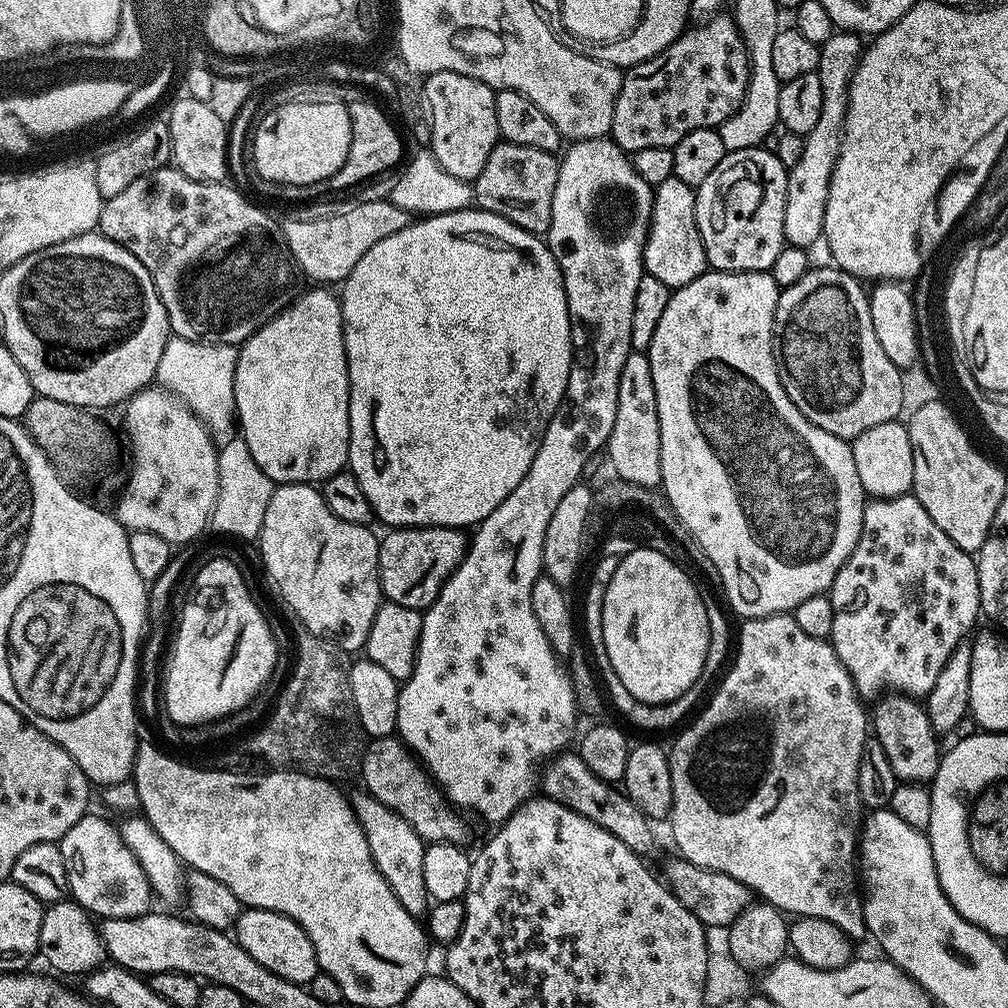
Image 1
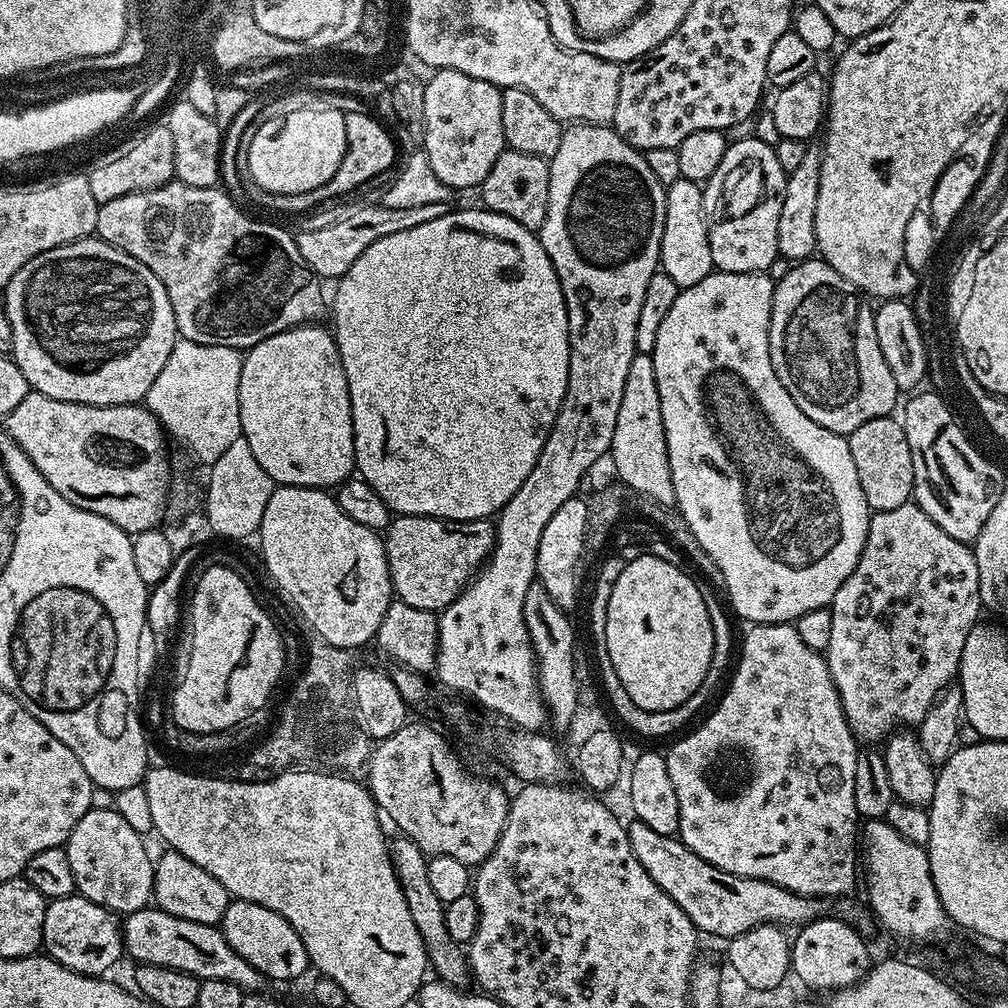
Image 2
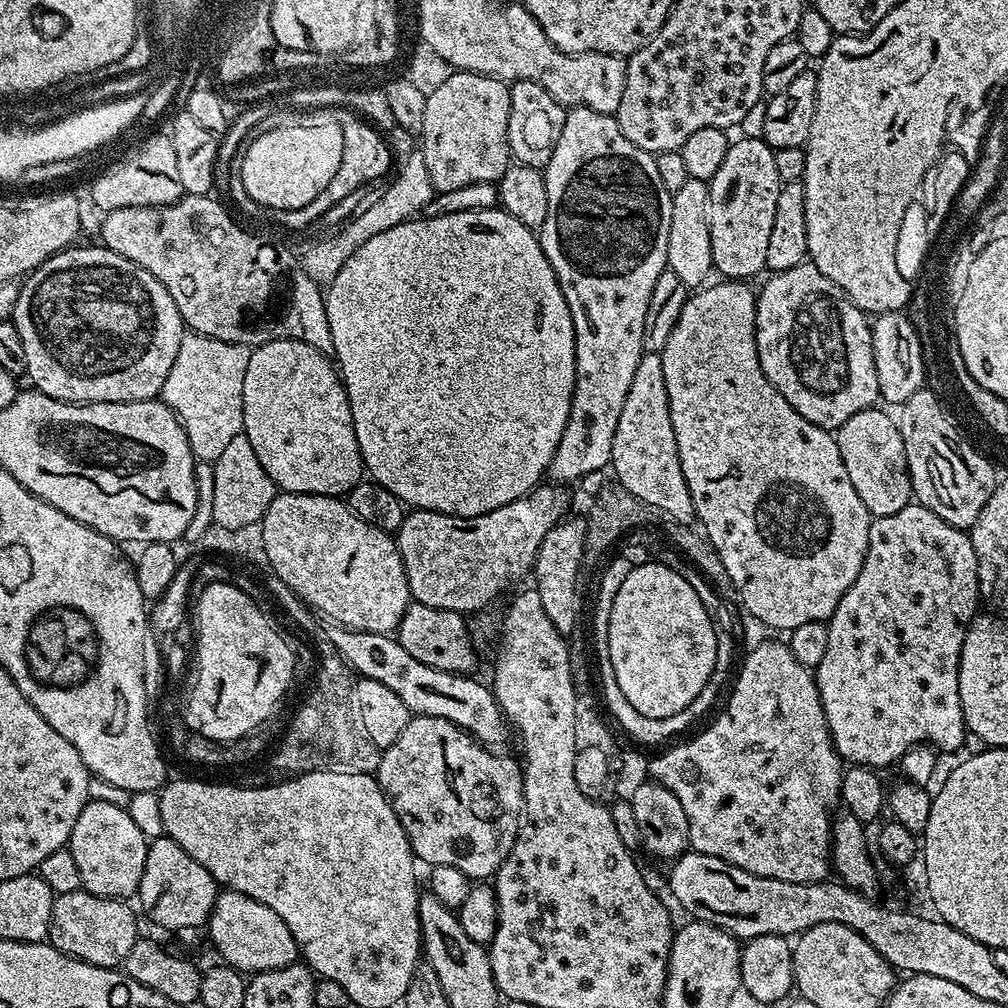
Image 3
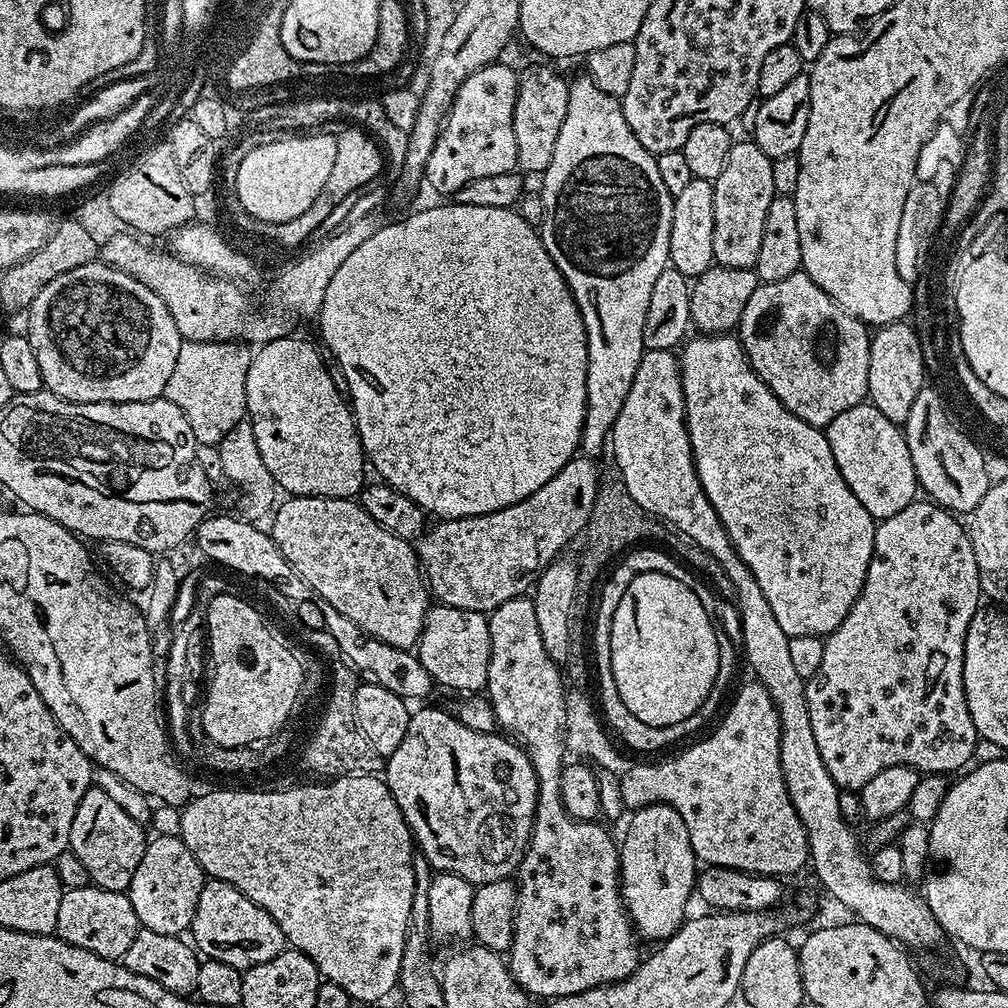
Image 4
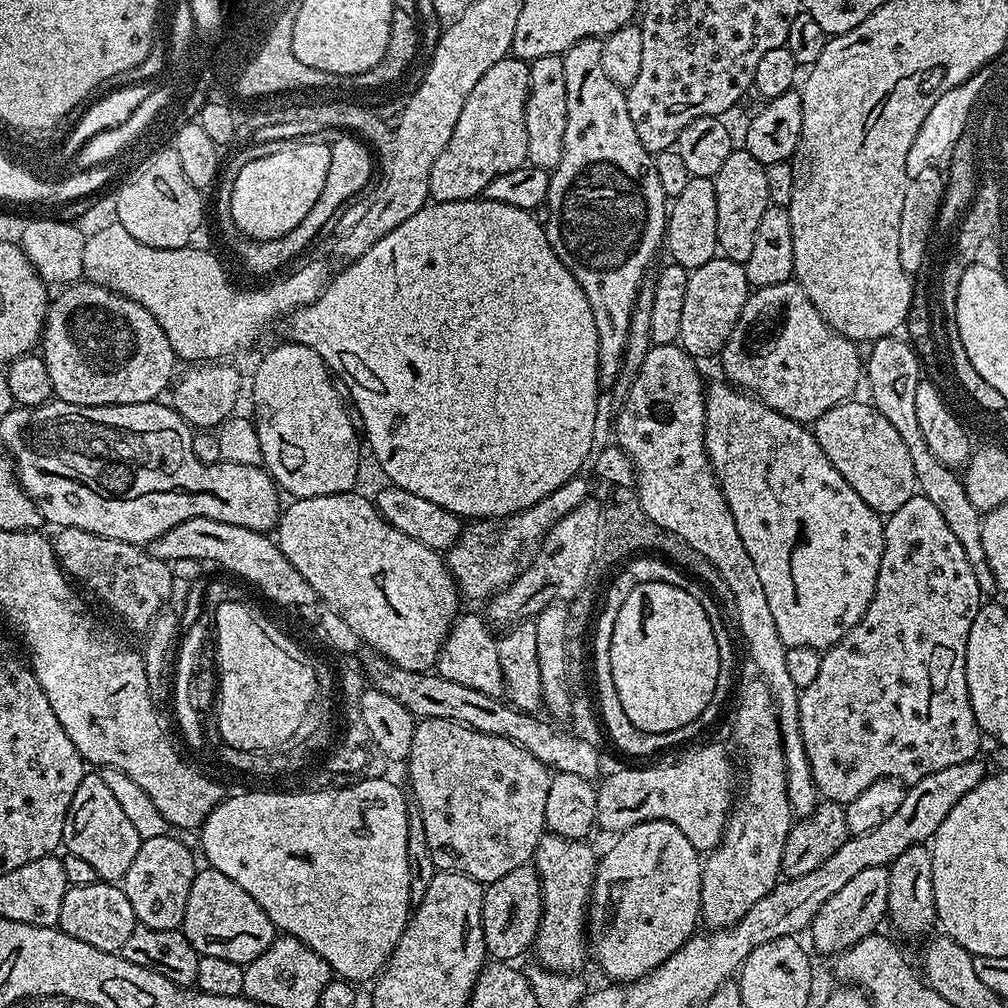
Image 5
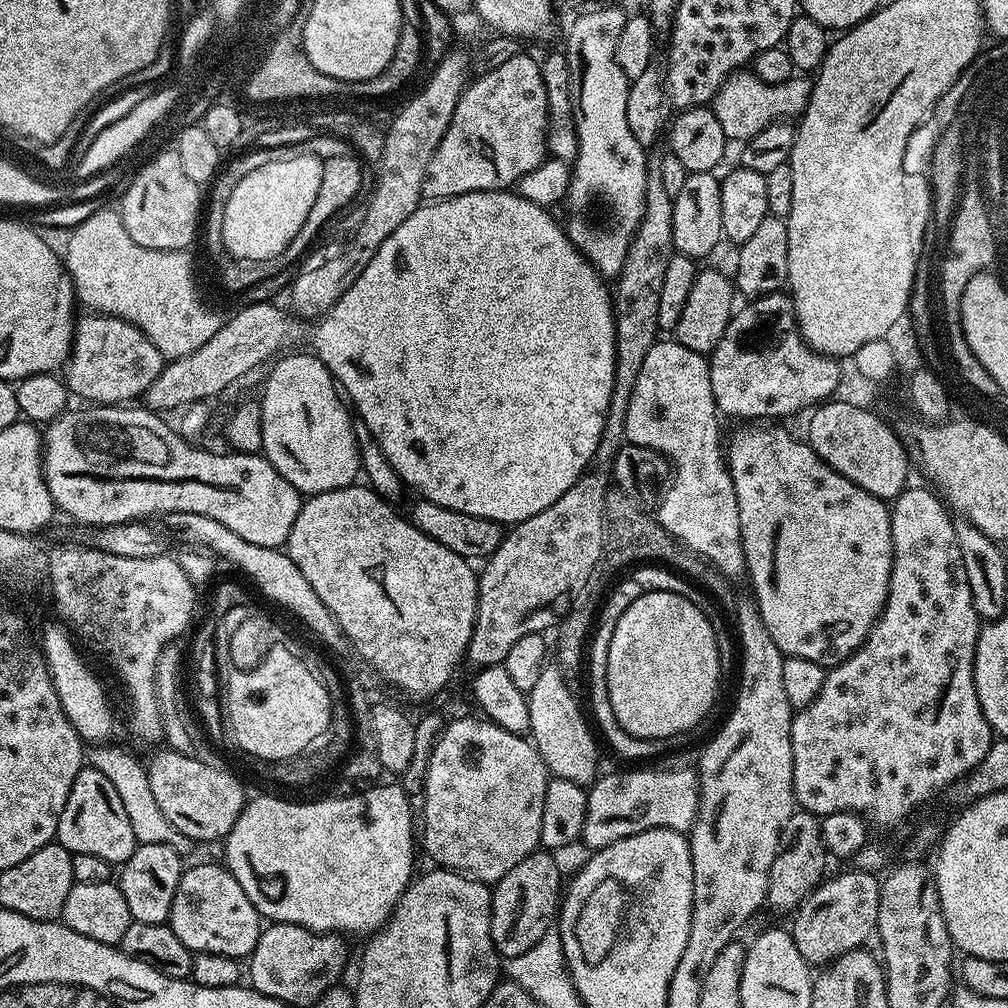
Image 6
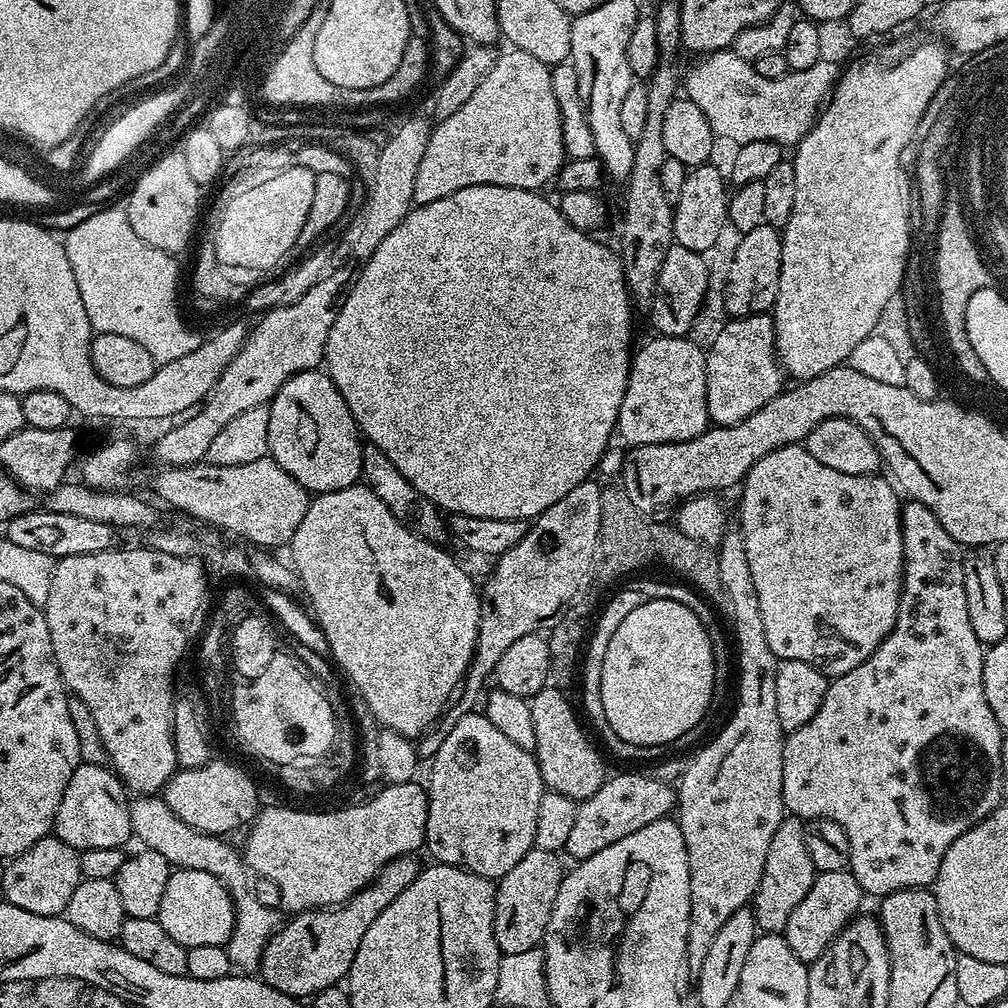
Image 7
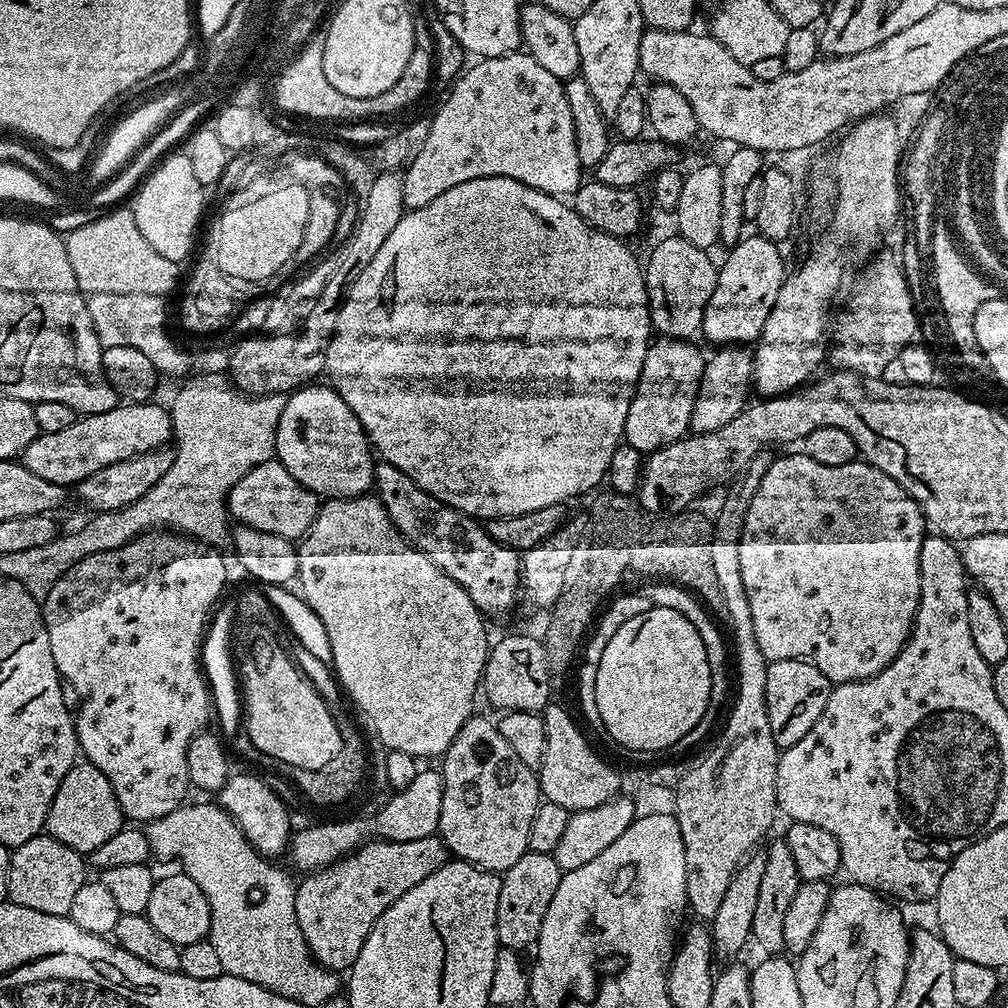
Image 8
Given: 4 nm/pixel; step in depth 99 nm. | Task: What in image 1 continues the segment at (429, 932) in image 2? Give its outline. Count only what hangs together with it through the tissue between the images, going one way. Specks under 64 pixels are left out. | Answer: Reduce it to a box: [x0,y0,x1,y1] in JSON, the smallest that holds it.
[350,790,430,917]

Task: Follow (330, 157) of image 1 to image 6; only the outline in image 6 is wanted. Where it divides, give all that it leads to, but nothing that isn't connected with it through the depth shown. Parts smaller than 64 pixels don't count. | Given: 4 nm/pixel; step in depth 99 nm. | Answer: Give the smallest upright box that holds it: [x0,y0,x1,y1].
[222,153,324,261]

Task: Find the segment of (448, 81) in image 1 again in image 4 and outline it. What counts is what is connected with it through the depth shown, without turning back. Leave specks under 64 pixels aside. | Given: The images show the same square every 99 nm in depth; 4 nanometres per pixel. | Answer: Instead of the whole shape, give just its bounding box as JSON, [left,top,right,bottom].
[424,62,518,198]

